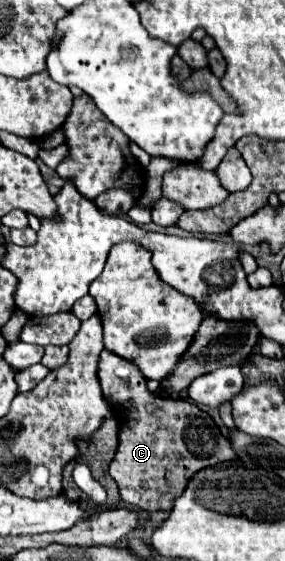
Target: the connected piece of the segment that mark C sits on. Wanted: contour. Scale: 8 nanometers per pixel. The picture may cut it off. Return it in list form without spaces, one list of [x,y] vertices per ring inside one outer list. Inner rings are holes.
[[[105,349],[99,357],[97,377],[101,381],[103,397],[107,399],[115,419],[119,421],[119,447],[113,461],[109,463],[109,475],[115,479],[119,495],[125,503],[133,503],[133,507],[139,507],[143,511],[171,511],[175,499],[183,495],[189,479],[197,471],[223,461],[233,461],[237,457],[207,413],[183,399],[173,401],[153,395],[147,389],[147,380],[139,375],[139,369],[133,363],[127,363],[127,359],[119,359],[119,355]]]

